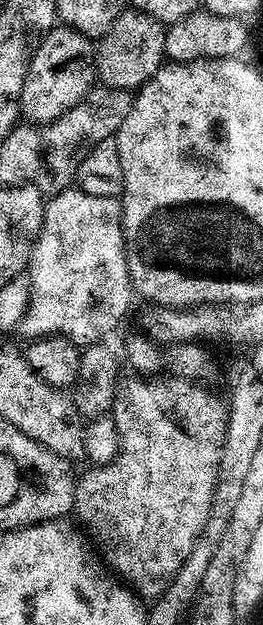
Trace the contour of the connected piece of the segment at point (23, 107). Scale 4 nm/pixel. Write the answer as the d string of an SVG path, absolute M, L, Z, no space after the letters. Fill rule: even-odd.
M56 25L43 38L37 53L33 53L33 61L25 77L25 89L21 89L20 116L27 123L57 121L61 113L69 113L73 105L81 102L96 83L95 43L72 27Z

